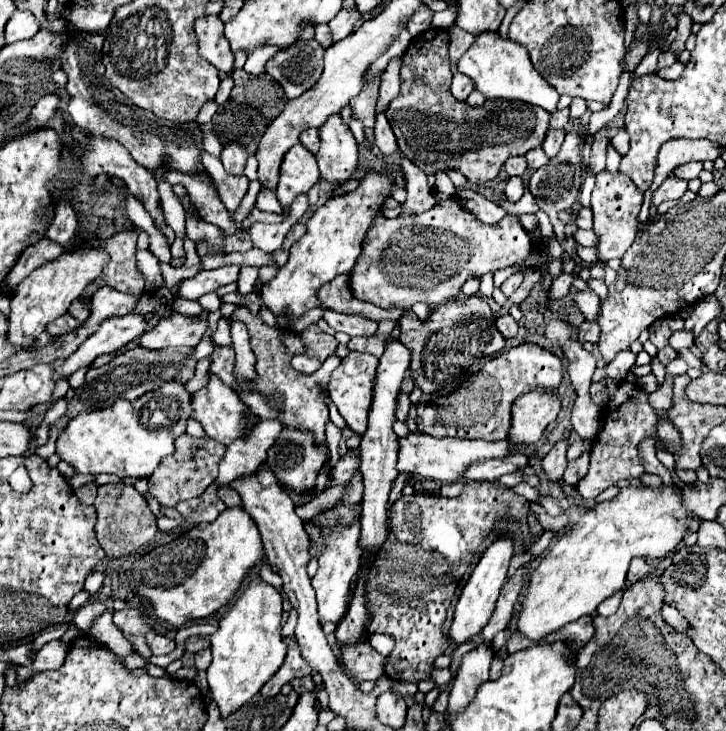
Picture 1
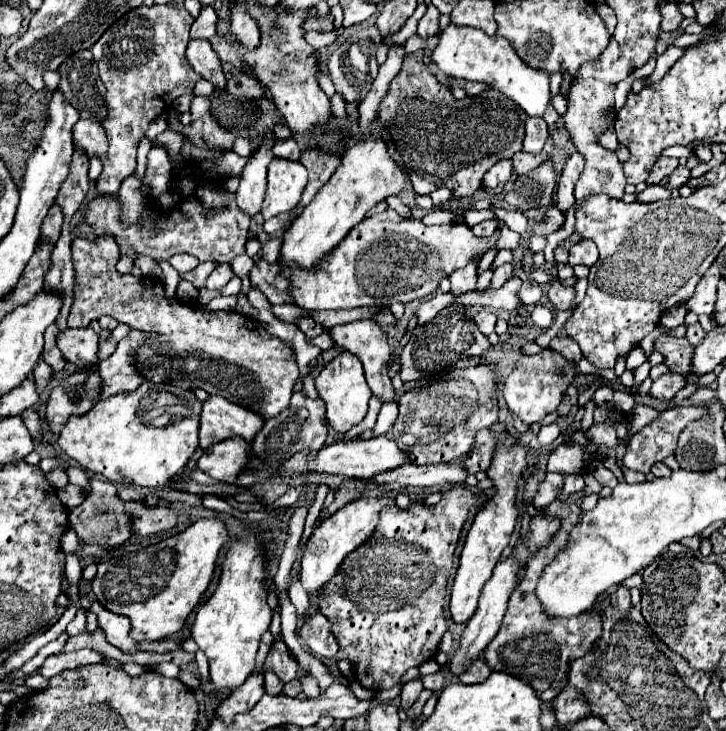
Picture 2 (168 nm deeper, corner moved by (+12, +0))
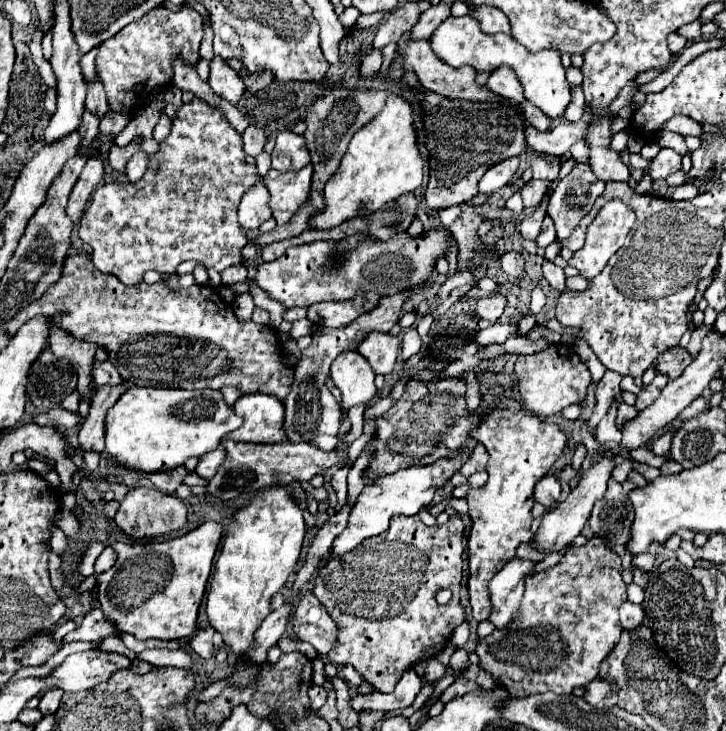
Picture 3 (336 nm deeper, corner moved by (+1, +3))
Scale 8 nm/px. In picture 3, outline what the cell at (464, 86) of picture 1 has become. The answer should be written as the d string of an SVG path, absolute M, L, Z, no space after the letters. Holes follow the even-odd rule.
M501 66L499 70L495 70L495 72L489 76L487 86L489 86L495 94L501 94L503 98L515 100L515 102L519 102L519 104L525 102L521 82L519 82L519 78L515 78L515 70L511 70L511 66Z

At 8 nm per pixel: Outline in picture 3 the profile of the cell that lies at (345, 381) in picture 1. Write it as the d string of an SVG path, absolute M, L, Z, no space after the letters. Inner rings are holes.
M357 350L339 354L331 364L331 380L343 394L343 410L349 410L355 404L371 404L377 398L373 378L375 372Z

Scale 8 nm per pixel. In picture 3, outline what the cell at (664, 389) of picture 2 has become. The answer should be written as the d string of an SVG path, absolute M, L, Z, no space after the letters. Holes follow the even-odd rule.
M657 374L655 378L653 378L653 382L649 384L649 386L645 386L639 394L637 394L637 400L635 400L635 408L637 410L643 410L643 408L647 408L647 406L651 406L653 402L655 402L655 398L659 396L659 392L663 390L663 386L667 386L667 382L669 382L669 378L667 376L663 376L663 374Z

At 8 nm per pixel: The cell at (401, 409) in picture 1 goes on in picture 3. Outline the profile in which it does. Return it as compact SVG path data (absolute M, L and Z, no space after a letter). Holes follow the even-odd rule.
M371 332L359 344L357 350L371 364L375 374L391 374L399 358L399 338L381 332Z

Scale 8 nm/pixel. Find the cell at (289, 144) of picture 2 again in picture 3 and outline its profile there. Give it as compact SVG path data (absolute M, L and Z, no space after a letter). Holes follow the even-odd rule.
M289 130L279 132L273 150L273 168L287 172L287 170L301 170L307 164L309 164L309 154L305 138Z

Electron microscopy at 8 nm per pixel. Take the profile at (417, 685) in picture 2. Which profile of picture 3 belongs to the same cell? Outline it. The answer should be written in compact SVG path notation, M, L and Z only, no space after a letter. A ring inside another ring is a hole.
M429 658L427 660L427 668L425 668L425 682L427 684L433 684L433 682L437 682L439 678L443 678L443 674L445 674L445 666L437 660L437 658Z

